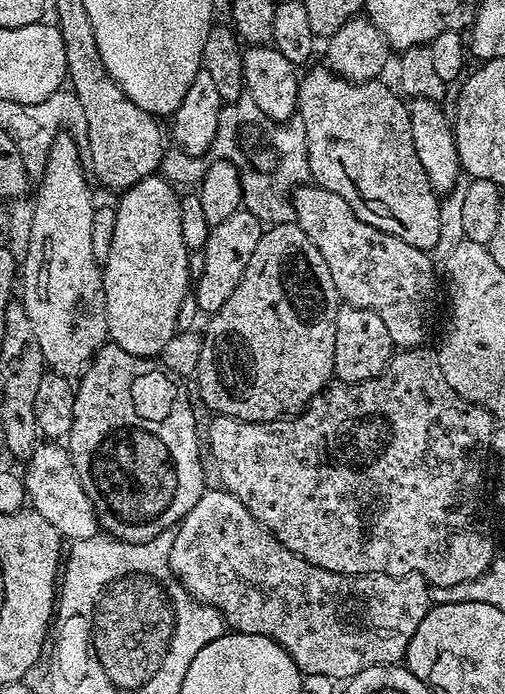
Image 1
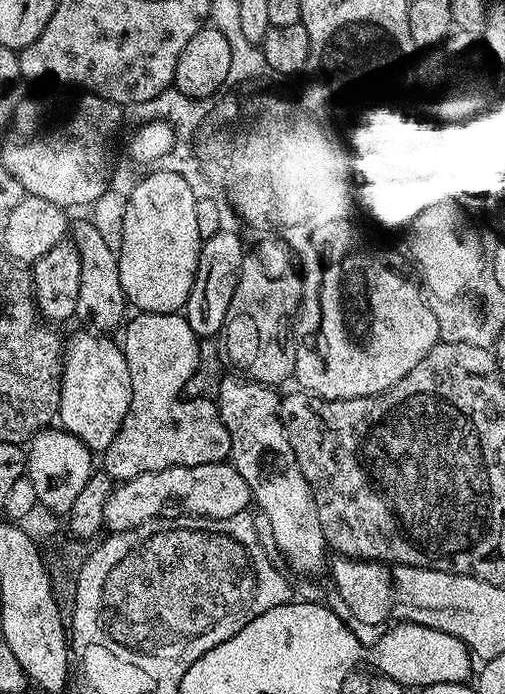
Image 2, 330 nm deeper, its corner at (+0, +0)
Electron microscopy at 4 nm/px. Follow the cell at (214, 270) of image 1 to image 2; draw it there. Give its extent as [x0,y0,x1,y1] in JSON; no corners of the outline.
[182,230,246,338]

